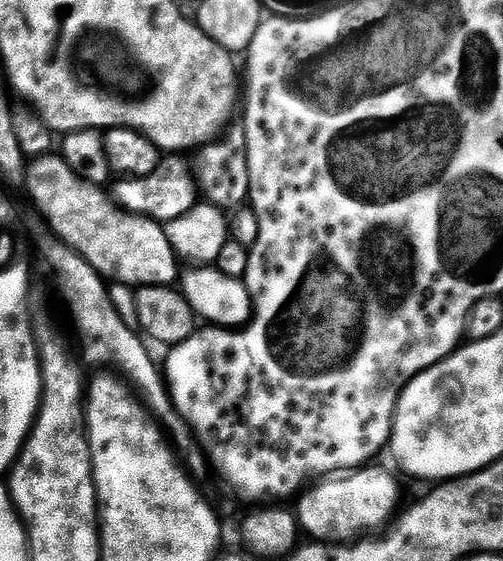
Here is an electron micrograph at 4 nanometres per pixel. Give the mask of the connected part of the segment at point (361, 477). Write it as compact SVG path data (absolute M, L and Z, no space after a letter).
M367 465L345 477L330 477L311 486L297 500L299 503L298 507L296 506L296 514L299 528L305 534L307 531L310 534L307 536L311 540L331 545L358 541L367 533L374 533L377 527L385 528L395 514L398 483L384 468L374 466L378 465Z

